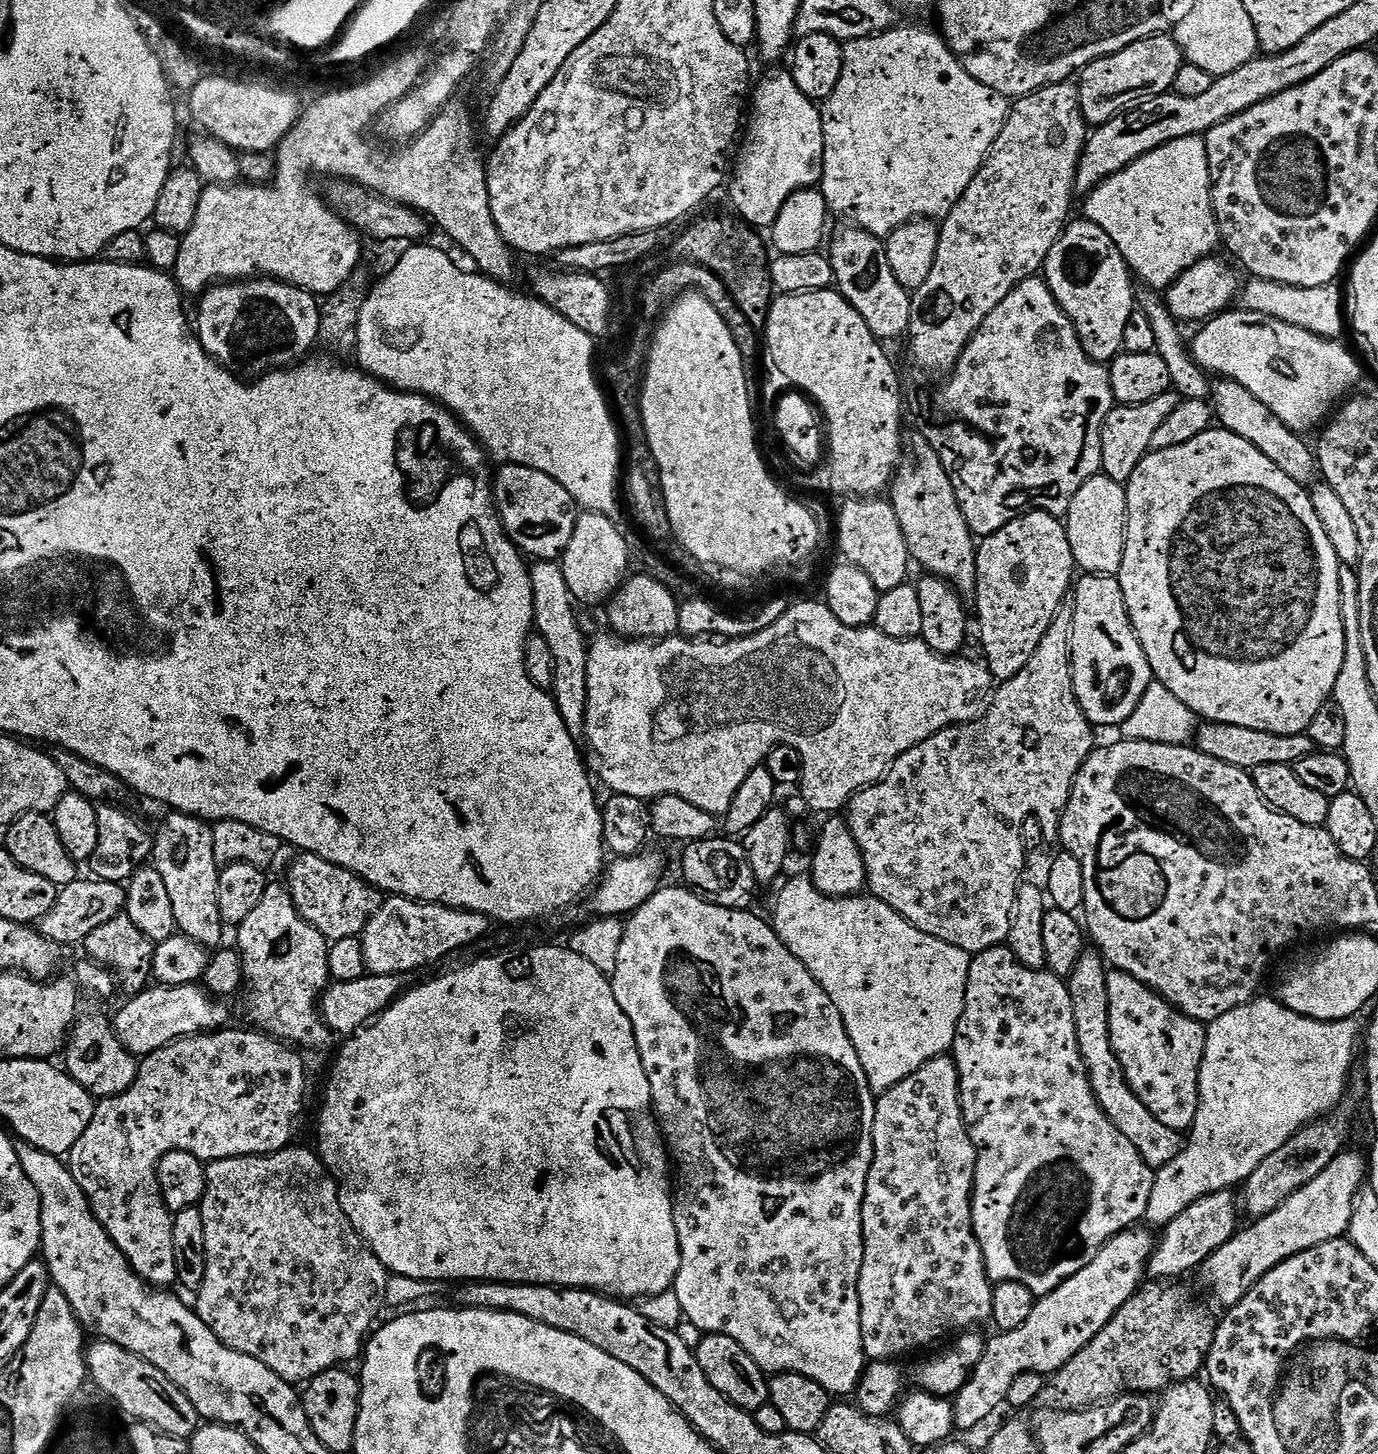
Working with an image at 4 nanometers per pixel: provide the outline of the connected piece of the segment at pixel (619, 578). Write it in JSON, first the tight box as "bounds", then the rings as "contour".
{"bounds":[560,511,630,605],"contour":[[[583,511],[577,515],[574,535],[560,559],[567,588],[577,603],[603,605],[623,584],[630,549],[625,533],[622,534],[617,527],[615,521],[596,512]]]}

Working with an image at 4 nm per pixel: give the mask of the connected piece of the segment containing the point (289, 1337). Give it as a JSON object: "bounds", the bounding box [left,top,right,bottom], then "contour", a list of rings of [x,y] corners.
{"bounds":[194,1147,390,1386],"contour":[[[289,1147],[283,1152],[272,1152],[269,1156],[235,1156],[214,1160],[205,1167],[206,1190],[198,1207],[202,1214],[202,1230],[206,1234],[206,1274],[200,1291],[195,1293],[194,1307],[202,1322],[206,1322],[206,1326],[210,1326],[214,1334],[218,1334],[218,1338],[227,1348],[238,1350],[238,1354],[250,1354],[250,1358],[258,1358],[258,1362],[262,1362],[262,1366],[270,1366],[270,1370],[274,1370],[278,1378],[293,1386],[300,1386],[337,1365],[347,1365],[347,1360],[352,1360],[355,1356],[357,1359],[361,1355],[377,1323],[376,1315],[380,1308],[385,1307],[384,1299],[390,1273],[361,1240],[350,1218],[346,1218],[340,1201],[340,1190],[324,1163],[320,1161],[319,1155],[313,1149],[311,1152],[308,1148],[296,1147]]]}

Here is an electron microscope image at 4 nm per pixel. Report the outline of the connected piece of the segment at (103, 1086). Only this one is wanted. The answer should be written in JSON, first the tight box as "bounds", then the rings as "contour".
{"bounds":[62,1015,138,1100],"contour":[[[81,1015],[73,1024],[68,1039],[62,1049],[63,1067],[68,1075],[78,1082],[78,1086],[90,1093],[93,1098],[105,1100],[122,1094],[134,1082],[138,1067],[137,1057],[127,1052],[122,1042],[116,1038],[113,1021],[104,1016]]]}

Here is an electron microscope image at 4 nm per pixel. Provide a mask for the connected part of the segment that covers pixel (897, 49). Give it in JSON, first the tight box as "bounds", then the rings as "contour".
{"bounds":[818,26,1010,238],"contour":[[[893,26],[886,32],[876,36],[867,36],[861,40],[849,40],[844,44],[844,65],[842,78],[838,78],[838,86],[834,86],[834,94],[823,101],[824,113],[818,119],[818,128],[824,141],[824,158],[822,161],[822,191],[828,203],[829,213],[845,216],[849,225],[866,230],[870,234],[887,238],[895,228],[910,224],[914,220],[939,221],[950,214],[950,210],[966,194],[966,186],[974,182],[974,174],[986,162],[998,134],[1002,134],[1002,126],[1008,121],[1010,111],[1009,97],[998,94],[998,90],[990,90],[990,86],[982,86],[978,78],[974,78],[962,66],[962,62],[948,49],[948,42],[939,31],[931,32],[928,28],[900,28]]]}

